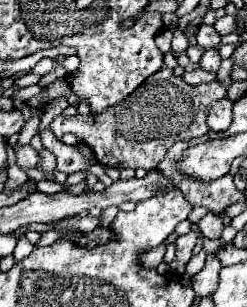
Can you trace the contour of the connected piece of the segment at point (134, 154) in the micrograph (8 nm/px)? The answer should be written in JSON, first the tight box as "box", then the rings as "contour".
{"box":[51,66,227,170],"contour":[[[163,66],[159,72],[149,76],[149,80],[145,80],[145,84],[141,84],[129,100],[117,104],[117,108],[109,108],[109,112],[103,112],[101,116],[57,116],[51,122],[51,130],[57,138],[67,132],[77,134],[81,142],[93,148],[97,162],[103,166],[155,170],[175,142],[191,140],[209,132],[207,116],[213,104],[225,94],[227,88],[217,80],[201,86],[189,86],[183,78],[175,78],[171,68]]]}

